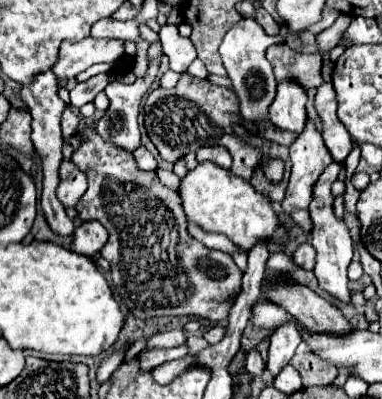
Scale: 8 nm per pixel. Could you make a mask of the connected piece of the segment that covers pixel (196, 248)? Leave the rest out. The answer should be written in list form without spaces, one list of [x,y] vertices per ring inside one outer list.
[[[92,127],[80,129],[78,135],[82,141],[72,153],[72,163],[88,177],[88,189],[76,203],[76,211],[82,221],[98,219],[108,229],[110,237],[100,255],[110,263],[114,289],[130,313],[142,321],[182,315],[226,319],[230,307],[218,299],[230,291],[240,293],[242,279],[232,257],[208,249],[188,233],[178,193],[162,185],[154,171],[138,169],[130,153],[104,143]]]

